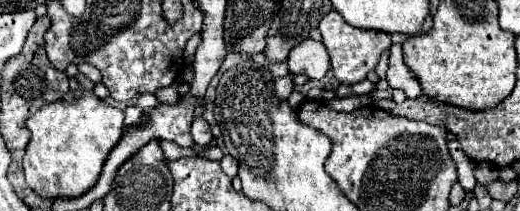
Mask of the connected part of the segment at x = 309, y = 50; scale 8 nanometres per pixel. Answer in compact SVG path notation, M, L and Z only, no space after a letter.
M305 39L289 53L289 71L293 75L301 73L309 79L323 79L329 71L329 55L323 43Z

